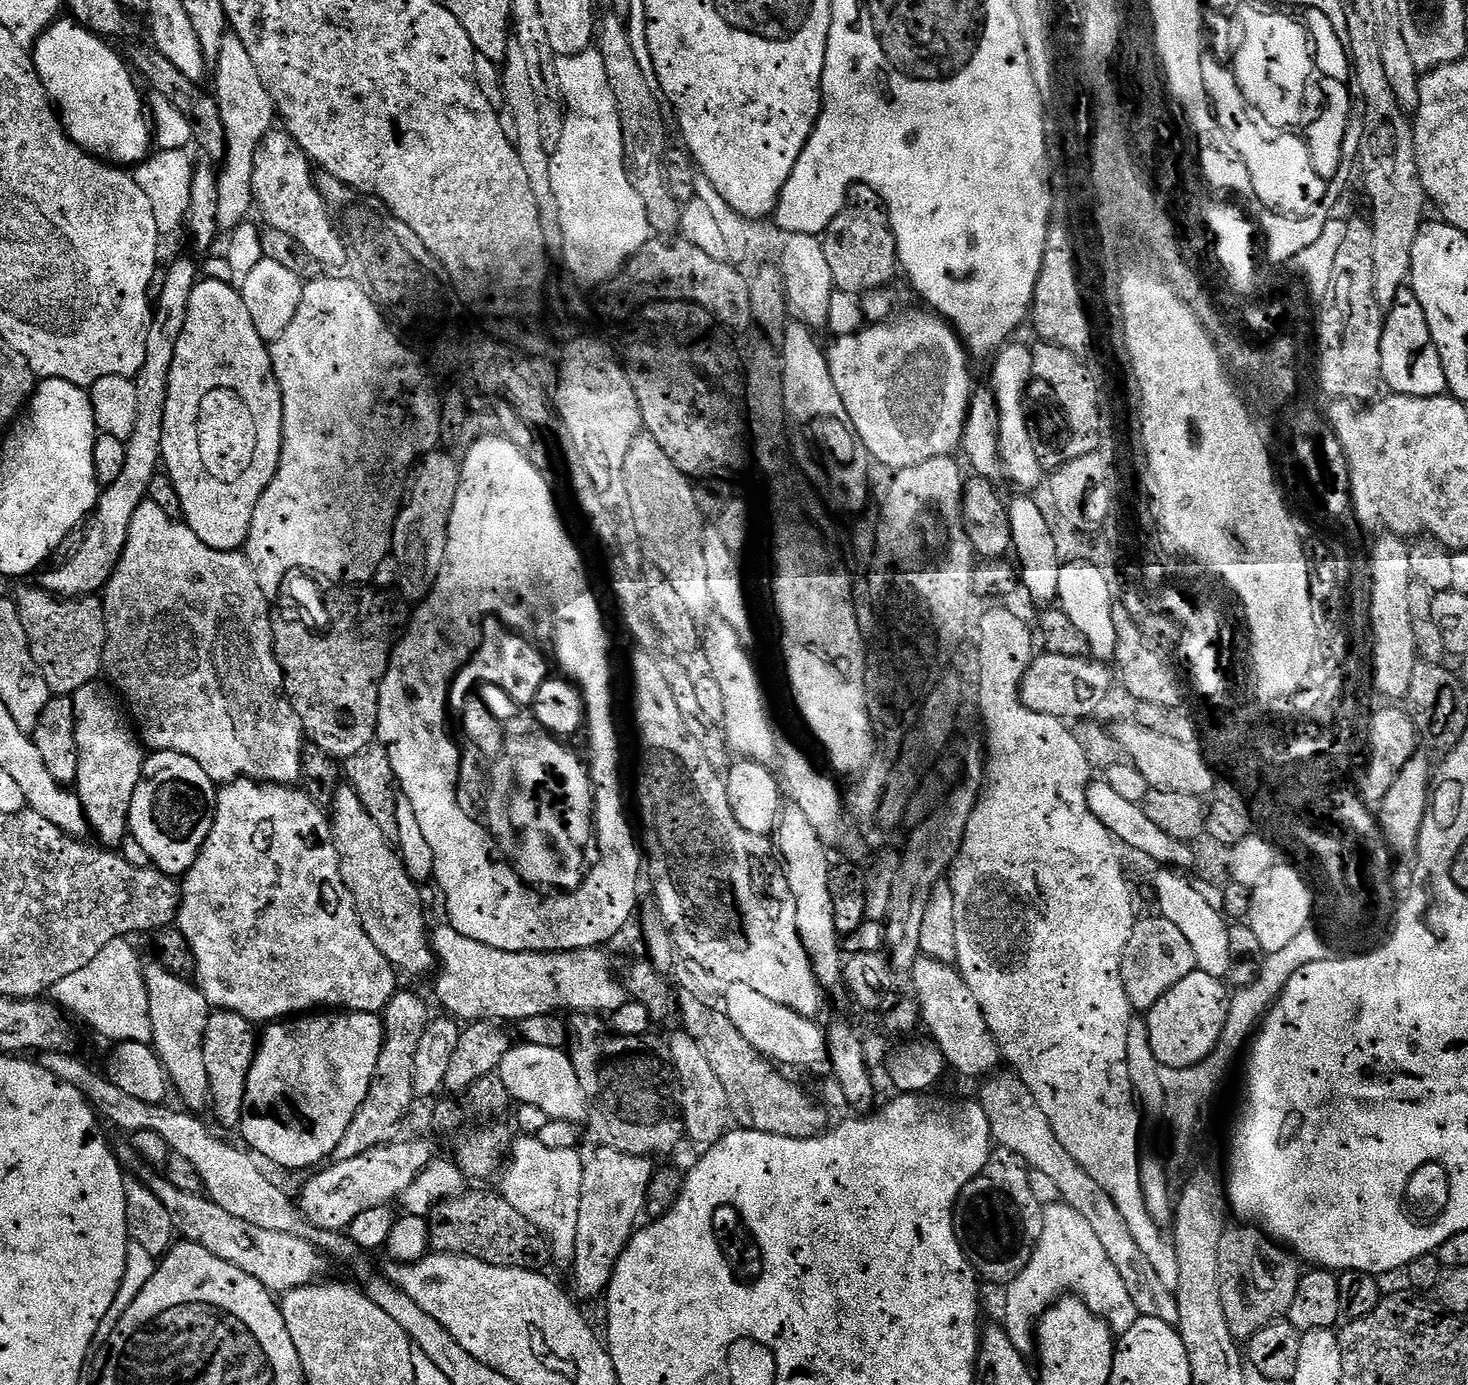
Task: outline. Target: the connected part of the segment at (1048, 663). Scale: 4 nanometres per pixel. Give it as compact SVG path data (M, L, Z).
M1045 651L1033 659L1020 695L1030 710L1050 714L1065 722L1083 722L1095 717L1096 711L1112 692L1112 672L1107 663L1088 656L1063 656Z

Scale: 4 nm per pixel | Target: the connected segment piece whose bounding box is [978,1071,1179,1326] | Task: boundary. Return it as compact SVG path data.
M1011 1071L1003 1072L987 1077L981 1083L984 1085L981 1086L978 1096L978 1103L990 1122L993 1141L1001 1148L1014 1150L1014 1154L1022 1154L1029 1169L1042 1170L1042 1174L1049 1176L1058 1186L1061 1201L1078 1210L1082 1218L1086 1218L1086 1222L1094 1230L1094 1235L1098 1237L1098 1242L1102 1242L1102 1250L1108 1252L1110 1262L1114 1262L1114 1268L1118 1270L1122 1282L1126 1282L1126 1288L1130 1290L1139 1315L1159 1318L1161 1322L1173 1326L1179 1325L1175 1291L1162 1282L1159 1270L1137 1239L1137 1233L1130 1226L1126 1226L1124 1213L1118 1210L1108 1191L1098 1186L1098 1182L1094 1182L1086 1169L1068 1153L1066 1146L1058 1142L1058 1134L1054 1134L1054 1126L1050 1126L1050 1118L1042 1114L1042 1106L1038 1106L1034 1094L1030 1094L1020 1077Z

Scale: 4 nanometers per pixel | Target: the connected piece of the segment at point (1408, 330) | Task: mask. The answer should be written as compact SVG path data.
M1411 287L1401 288L1394 302L1387 309L1380 349L1382 350L1380 374L1389 393L1397 396L1430 398L1448 392L1446 370L1442 364L1440 351L1430 334L1430 326L1422 310L1422 302L1412 292Z

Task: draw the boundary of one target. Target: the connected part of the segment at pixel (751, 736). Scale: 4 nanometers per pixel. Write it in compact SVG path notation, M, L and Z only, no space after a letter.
M713 619L709 628L702 632L702 657L708 663L707 671L718 682L723 695L724 718L722 727L727 747L737 753L737 757L753 760L767 766L776 763L776 736L770 732L770 724L766 720L766 708L762 704L762 692L758 684L758 676L754 672L751 660L744 650L742 637L726 622Z

